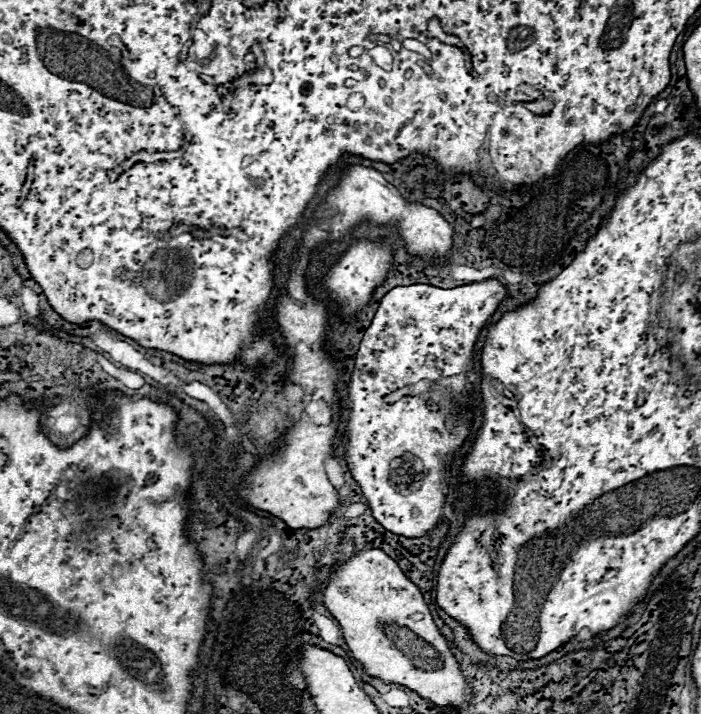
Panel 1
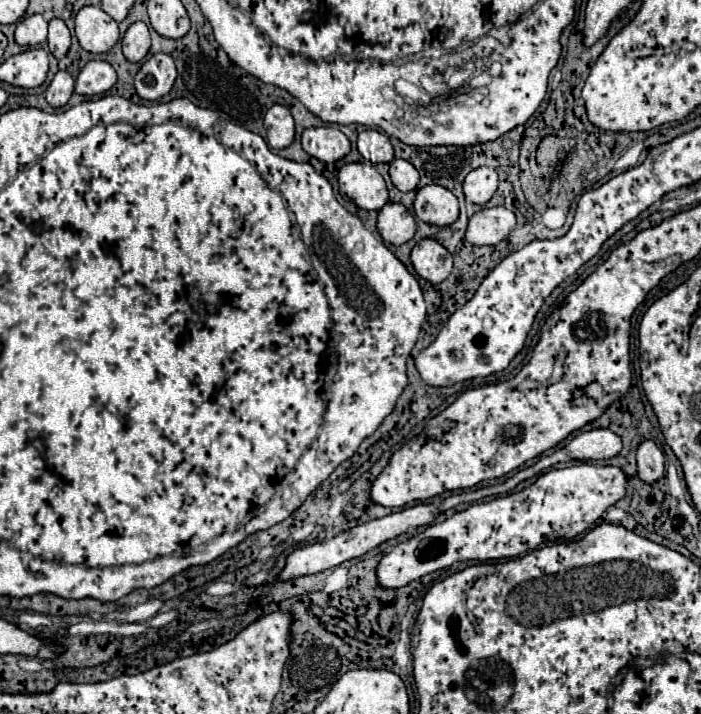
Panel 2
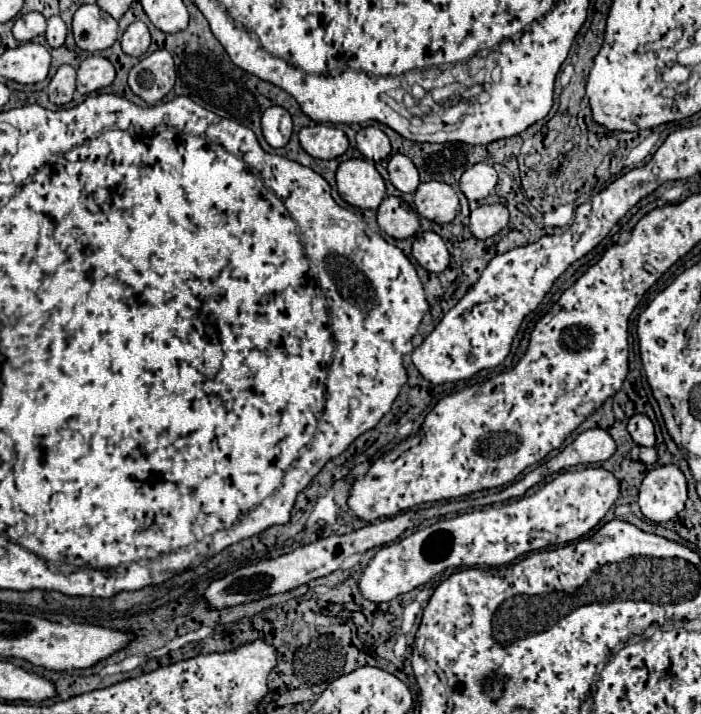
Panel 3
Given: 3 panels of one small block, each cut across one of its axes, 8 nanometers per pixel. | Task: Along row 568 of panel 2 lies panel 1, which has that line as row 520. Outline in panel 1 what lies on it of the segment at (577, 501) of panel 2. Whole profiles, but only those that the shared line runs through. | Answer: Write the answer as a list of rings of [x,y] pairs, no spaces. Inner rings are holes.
[[[484,280],[484,282],[474,282],[468,286],[458,286],[458,288],[436,288],[430,284],[410,284],[410,286],[396,286],[392,288],[388,294],[384,294],[384,298],[380,300],[380,306],[372,318],[372,324],[366,328],[364,338],[358,346],[356,358],[354,358],[354,370],[350,374],[350,382],[346,388],[346,410],[348,410],[348,418],[344,422],[342,428],[342,446],[344,446],[344,462],[348,464],[348,470],[352,474],[352,478],[358,482],[358,486],[362,488],[362,496],[368,500],[368,506],[372,508],[374,518],[390,532],[400,534],[400,536],[422,536],[428,530],[434,530],[440,520],[444,518],[444,506],[448,502],[444,490],[444,474],[446,474],[446,466],[450,464],[454,452],[462,446],[462,442],[468,438],[468,428],[470,428],[470,418],[458,418],[464,410],[466,410],[466,400],[472,392],[472,384],[466,380],[466,372],[470,370],[472,358],[474,358],[474,344],[478,340],[479,334],[487,326],[486,320],[490,318],[490,314],[496,310],[498,302],[502,298],[506,298],[508,292],[506,288],[498,282],[498,280]]]

